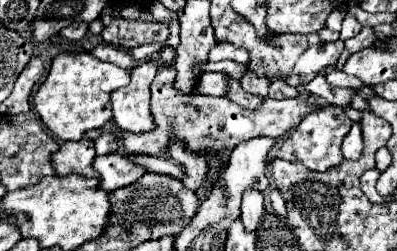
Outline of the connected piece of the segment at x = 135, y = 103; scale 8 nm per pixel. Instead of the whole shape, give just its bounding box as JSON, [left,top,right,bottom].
[112,60,158,132]

